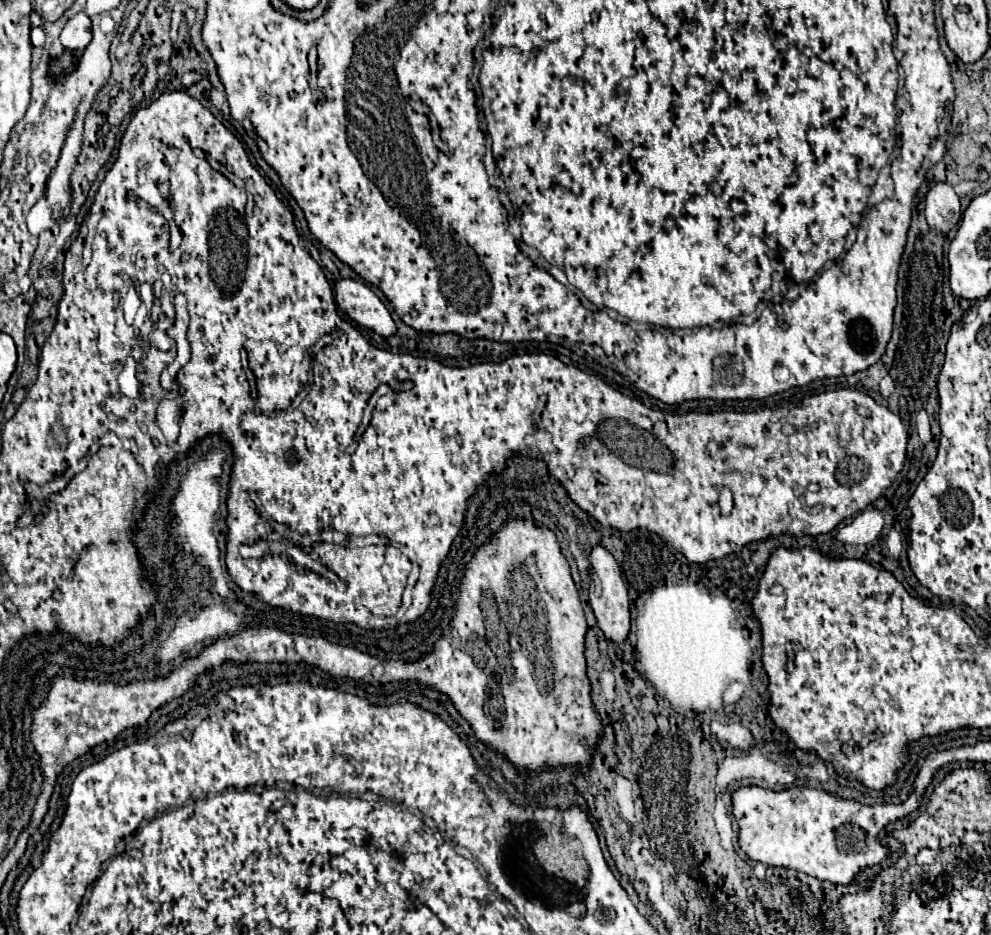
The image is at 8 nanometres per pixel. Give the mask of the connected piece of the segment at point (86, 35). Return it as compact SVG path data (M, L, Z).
M79 12L75 18L71 18L61 36L59 36L63 48L67 50L85 50L89 46L89 42L93 40L93 32L91 32L91 18L83 12Z

